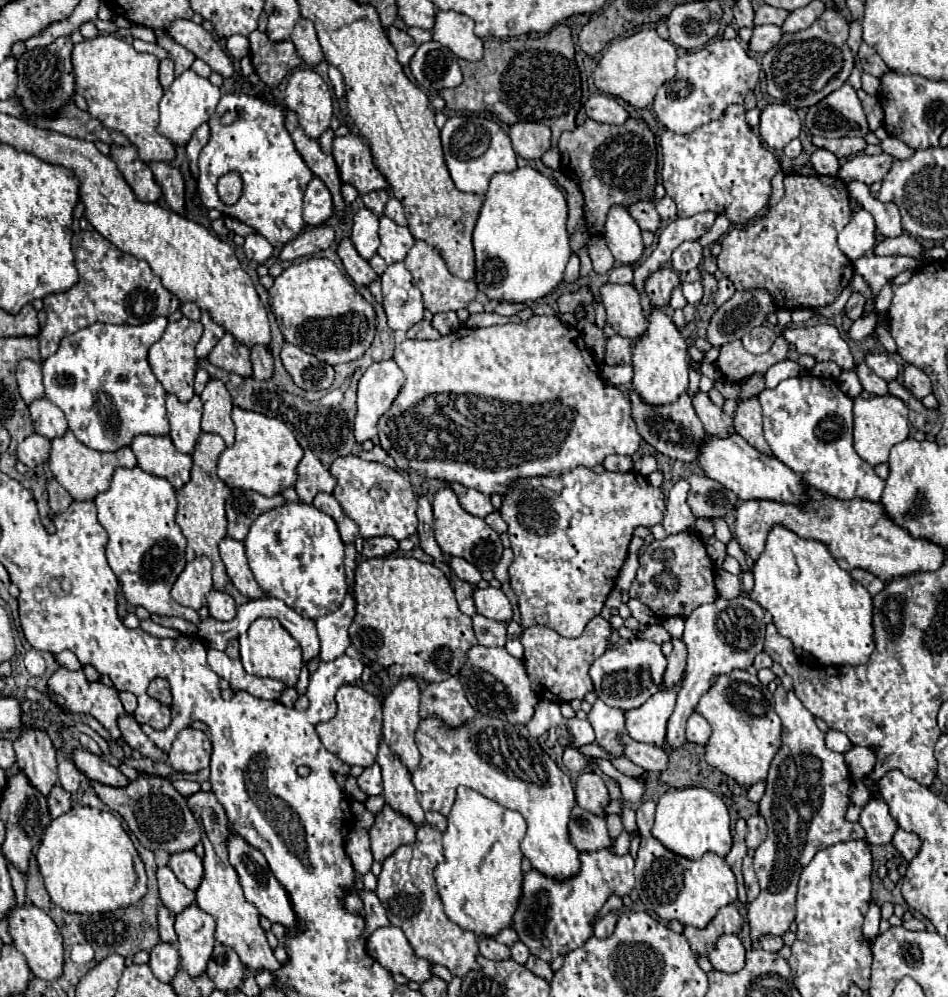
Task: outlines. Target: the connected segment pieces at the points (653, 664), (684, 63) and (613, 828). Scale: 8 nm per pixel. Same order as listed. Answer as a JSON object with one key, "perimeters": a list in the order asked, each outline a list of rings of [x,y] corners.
{"perimeters":[[[[635,639],[605,651],[599,659],[595,659],[589,675],[593,679],[597,697],[605,701],[609,707],[617,707],[625,711],[625,709],[641,707],[651,695],[659,691],[659,681],[663,679],[665,667],[667,667],[667,661],[657,643],[647,639]]],[[[717,39],[697,51],[687,51],[677,59],[677,75],[663,83],[655,95],[653,109],[657,119],[673,133],[691,133],[693,129],[723,117],[727,105],[743,103],[745,95],[759,83],[759,63],[737,39]]],[[[609,815],[609,817],[607,817],[607,829],[609,829],[609,837],[611,837],[611,839],[617,839],[619,833],[623,831],[621,817],[619,817],[619,815]]]]}

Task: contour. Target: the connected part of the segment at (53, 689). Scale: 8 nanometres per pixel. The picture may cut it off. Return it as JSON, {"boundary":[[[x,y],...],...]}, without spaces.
{"boundary":[[[59,665],[57,671],[51,675],[51,679],[47,681],[47,693],[49,693],[49,697],[53,697],[53,695],[65,697],[65,703],[61,705],[63,711],[73,713],[73,715],[81,715],[81,713],[93,715],[93,717],[113,735],[113,739],[119,739],[119,737],[121,737],[117,719],[125,715],[125,709],[123,709],[123,705],[121,705],[119,691],[117,691],[115,687],[107,687],[107,685],[103,685],[101,681],[87,681],[83,669],[69,671],[69,669],[65,669],[65,667]]]}

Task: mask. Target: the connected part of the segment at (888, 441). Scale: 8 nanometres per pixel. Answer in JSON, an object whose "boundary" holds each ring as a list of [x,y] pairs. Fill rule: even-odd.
{"boundary":[[[883,395],[883,397],[871,397],[871,399],[855,397],[853,399],[853,423],[855,423],[855,451],[869,465],[887,463],[891,447],[905,441],[909,435],[907,405],[895,395]]]}

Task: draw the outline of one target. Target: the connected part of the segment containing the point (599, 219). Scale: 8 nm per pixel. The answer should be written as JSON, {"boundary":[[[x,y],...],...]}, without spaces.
{"boundary":[[[587,119],[575,131],[565,131],[561,135],[559,149],[561,149],[561,171],[579,185],[585,197],[585,227],[591,237],[603,235],[605,217],[613,205],[623,205],[627,209],[631,203],[637,203],[637,201],[653,201],[655,185],[657,185],[657,179],[655,179],[657,151],[655,151],[655,135],[643,119],[629,119],[623,125],[605,125],[605,123]]]}

